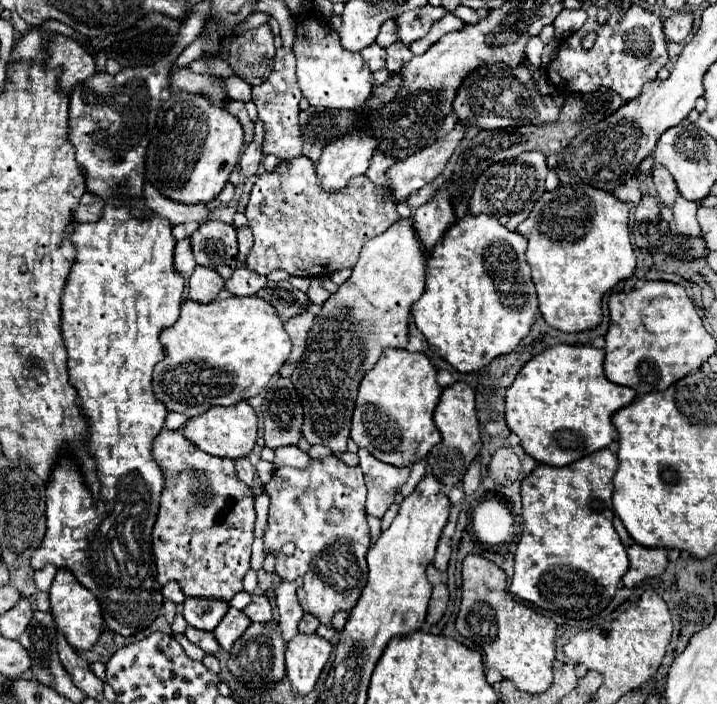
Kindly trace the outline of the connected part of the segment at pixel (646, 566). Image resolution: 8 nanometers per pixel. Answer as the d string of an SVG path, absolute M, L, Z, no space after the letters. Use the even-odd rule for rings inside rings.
M619 518L613 520L613 526L615 526L617 534L621 536L621 542L623 542L623 546L627 550L627 554L629 554L629 562L631 562L627 574L623 576L623 584L627 588L633 588L641 580L651 578L651 576L659 576L659 574L665 572L665 568L669 564L665 548L647 548L647 546L637 544L627 534L627 530L623 528L623 524L621 524Z

